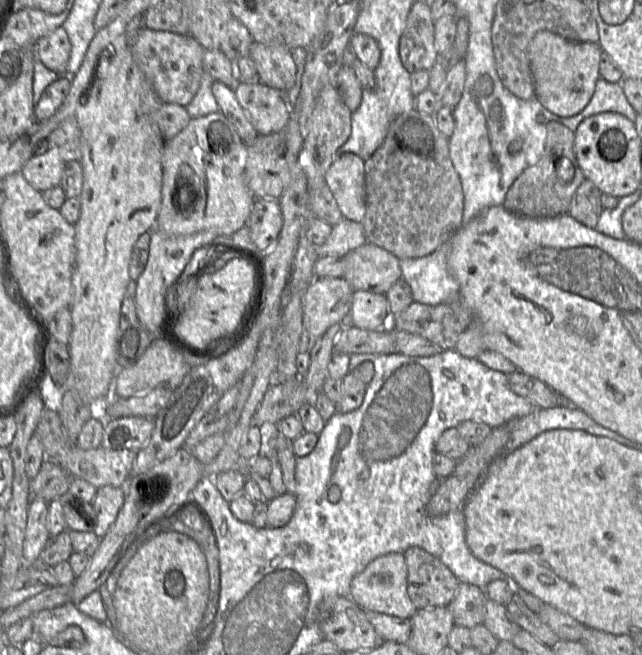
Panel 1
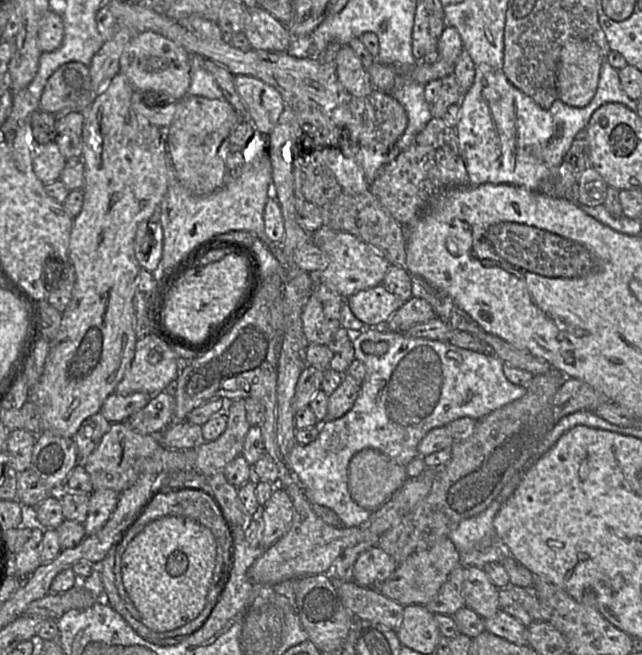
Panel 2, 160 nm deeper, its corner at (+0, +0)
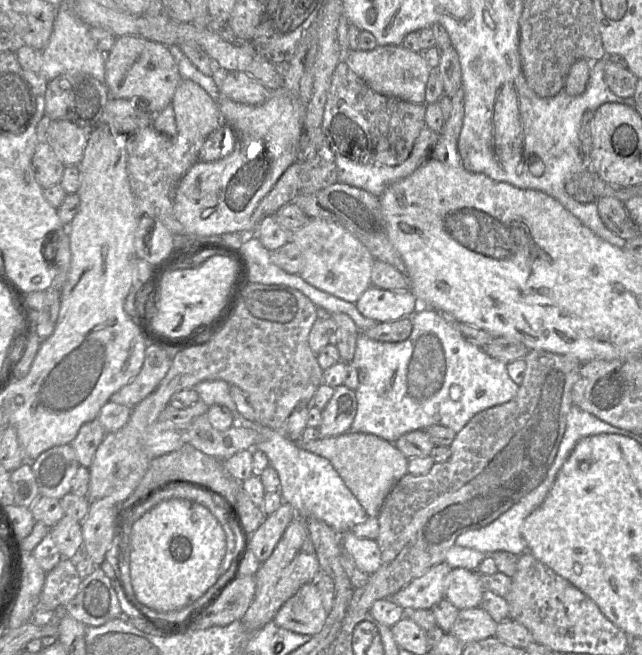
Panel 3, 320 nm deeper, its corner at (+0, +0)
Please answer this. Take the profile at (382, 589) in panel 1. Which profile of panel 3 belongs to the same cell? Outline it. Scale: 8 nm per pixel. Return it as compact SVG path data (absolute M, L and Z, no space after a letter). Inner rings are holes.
M350 530L340 534L342 548L357 568L369 576L377 571L381 565L381 552L376 540L359 538Z

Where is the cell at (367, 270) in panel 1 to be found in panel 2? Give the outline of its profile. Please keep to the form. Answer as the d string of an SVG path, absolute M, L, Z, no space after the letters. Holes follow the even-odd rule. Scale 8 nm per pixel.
M344 231L336 232L333 238L319 248L327 255L328 265L315 278L344 299L348 299L360 290L382 284L386 271L391 265L373 247Z

